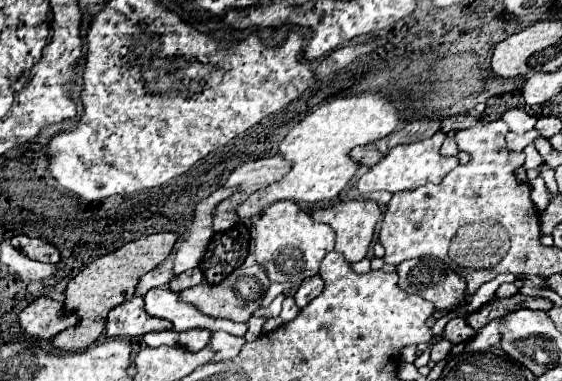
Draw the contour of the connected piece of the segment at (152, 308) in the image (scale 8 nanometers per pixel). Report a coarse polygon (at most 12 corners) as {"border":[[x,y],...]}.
{"border":[[167,287],[145,295],[151,317],[171,321],[175,331],[209,329],[243,337],[245,323],[203,315],[181,303]]}

